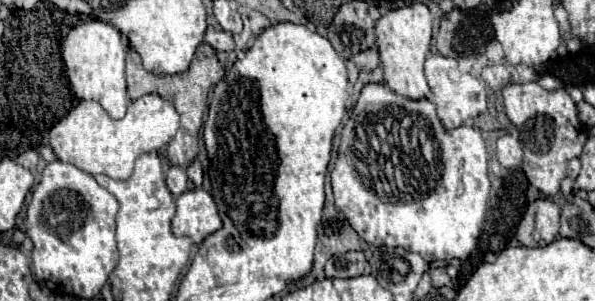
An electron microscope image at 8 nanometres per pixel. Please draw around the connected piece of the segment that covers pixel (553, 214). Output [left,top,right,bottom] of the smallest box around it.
[517,199,559,247]

